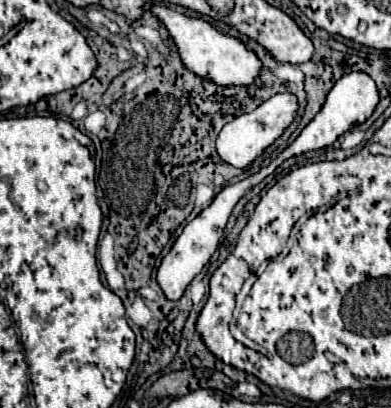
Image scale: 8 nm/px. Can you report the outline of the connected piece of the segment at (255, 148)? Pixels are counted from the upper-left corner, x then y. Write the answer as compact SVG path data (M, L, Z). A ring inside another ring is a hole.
M284 95L270 97L260 107L256 107L252 113L246 113L246 115L242 115L242 117L238 117L232 123L222 127L222 131L216 139L218 155L226 163L230 163L232 167L246 169L256 157L260 157L264 153L266 147L270 147L290 127L290 123L296 119L296 111L298 111L296 95L292 95L292 97L284 97Z

